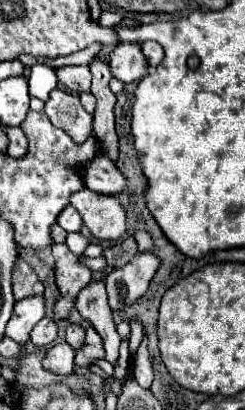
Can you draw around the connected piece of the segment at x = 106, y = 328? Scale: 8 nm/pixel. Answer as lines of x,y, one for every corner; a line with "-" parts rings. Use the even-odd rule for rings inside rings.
91,280
77,296
77,310
83,320
87,320
103,338
107,360
111,364
119,358
119,334
111,316
111,310
107,306
107,292
103,280

